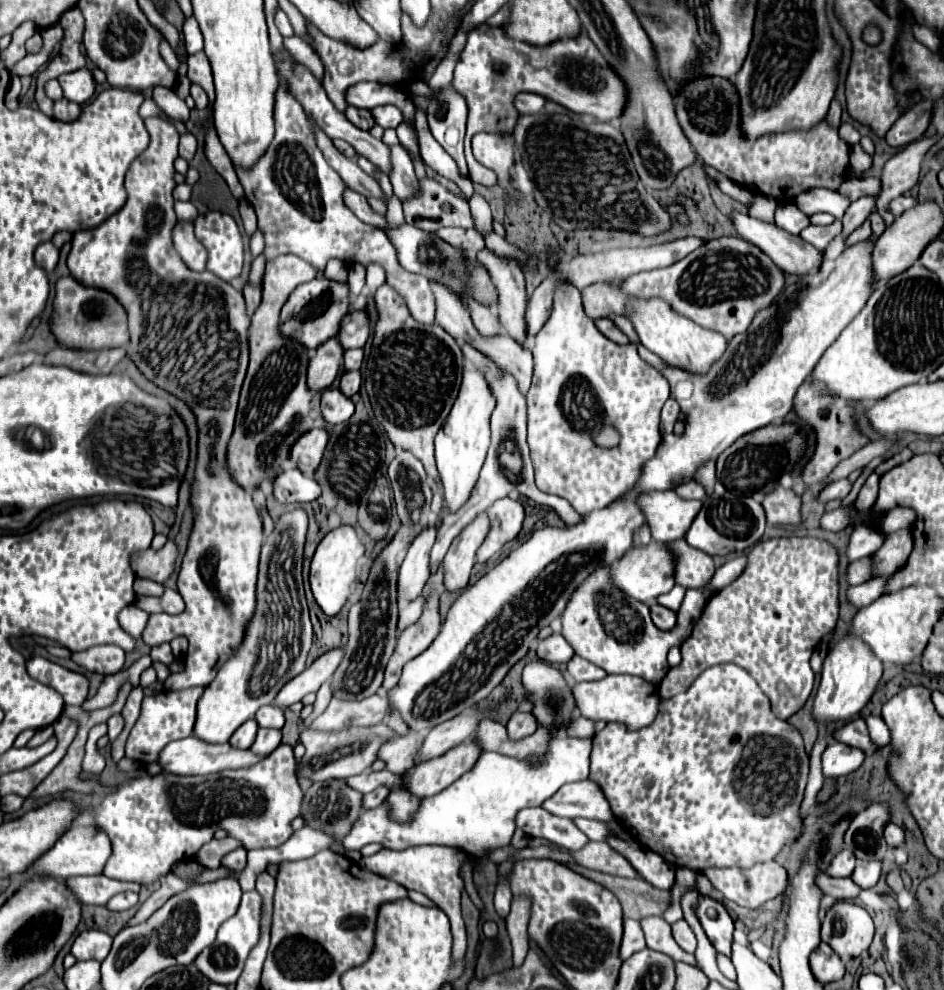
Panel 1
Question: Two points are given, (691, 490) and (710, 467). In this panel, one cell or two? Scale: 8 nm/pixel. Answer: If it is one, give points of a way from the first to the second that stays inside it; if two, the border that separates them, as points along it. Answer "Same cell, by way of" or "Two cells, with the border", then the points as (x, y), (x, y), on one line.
Two cells, with the border (693, 479), (694, 481), (697, 481), (702, 484), (702, 487), (704, 487), (708, 495)

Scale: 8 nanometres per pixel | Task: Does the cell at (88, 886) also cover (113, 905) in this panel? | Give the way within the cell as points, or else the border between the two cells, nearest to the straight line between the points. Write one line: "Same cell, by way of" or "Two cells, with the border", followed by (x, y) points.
Two cells, with the border (105, 906), (106, 903), (112, 897), (114, 897), (114, 895), (117, 895), (118, 893), (133, 891), (134, 893), (140, 894)

